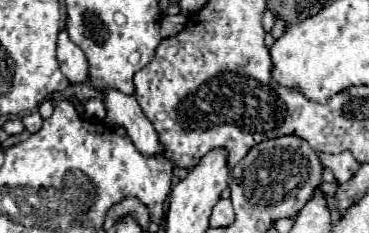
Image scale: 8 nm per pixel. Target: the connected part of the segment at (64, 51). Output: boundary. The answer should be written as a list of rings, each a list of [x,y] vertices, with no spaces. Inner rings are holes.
[[[63,29],[59,33],[59,39],[57,39],[57,59],[61,63],[63,75],[71,83],[85,83],[87,81],[87,59],[83,55],[83,51],[79,49],[79,45],[75,45],[67,37],[67,29]]]

